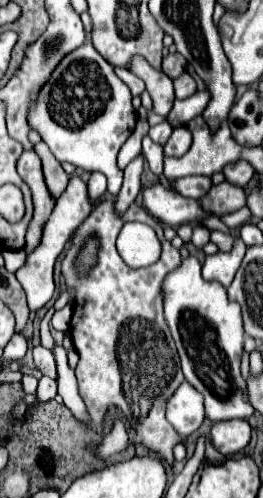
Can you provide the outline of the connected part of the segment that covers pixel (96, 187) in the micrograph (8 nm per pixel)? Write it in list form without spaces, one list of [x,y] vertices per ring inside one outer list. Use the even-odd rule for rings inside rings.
[[[93,172],[91,178],[89,178],[87,188],[89,188],[89,198],[93,202],[97,202],[107,192],[107,180],[105,180],[105,176],[101,176],[99,172]]]

